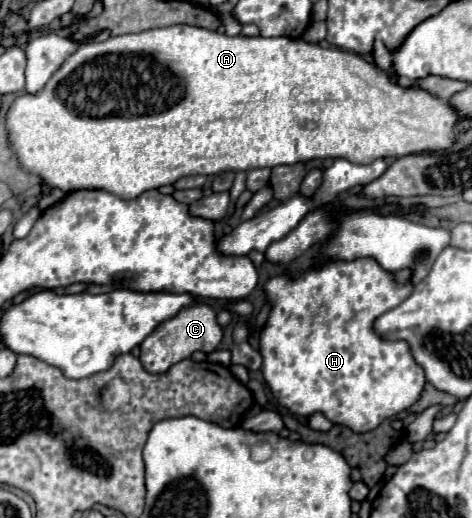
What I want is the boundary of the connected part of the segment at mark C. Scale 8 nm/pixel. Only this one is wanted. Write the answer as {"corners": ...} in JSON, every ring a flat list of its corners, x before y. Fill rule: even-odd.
{"corners":[[196,303,182,309,176,317,164,321,154,333,150,333,140,345,140,361,148,373,166,373,172,365,190,357,194,351,212,353,222,341,222,327,216,323,216,313,206,303]]}

